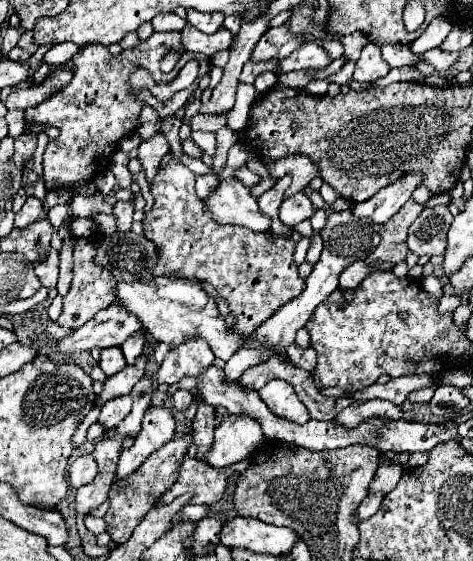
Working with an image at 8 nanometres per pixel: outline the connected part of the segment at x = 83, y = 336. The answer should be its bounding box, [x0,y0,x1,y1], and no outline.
[53,304,141,356]

